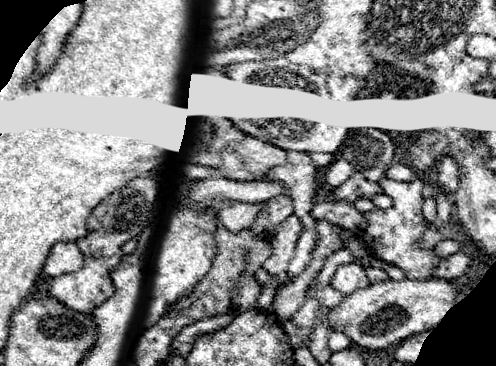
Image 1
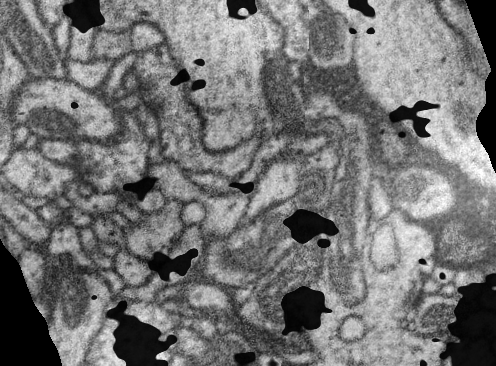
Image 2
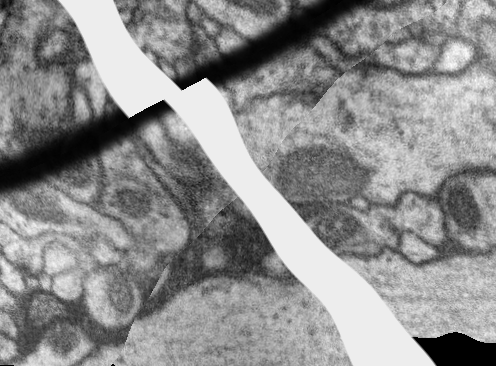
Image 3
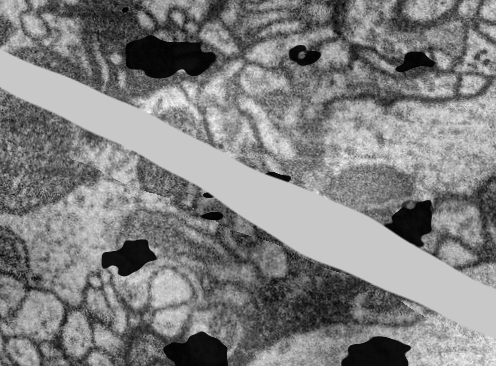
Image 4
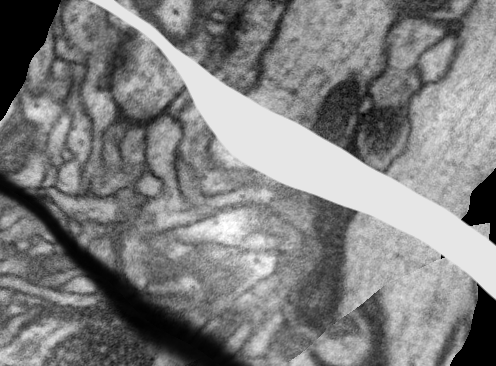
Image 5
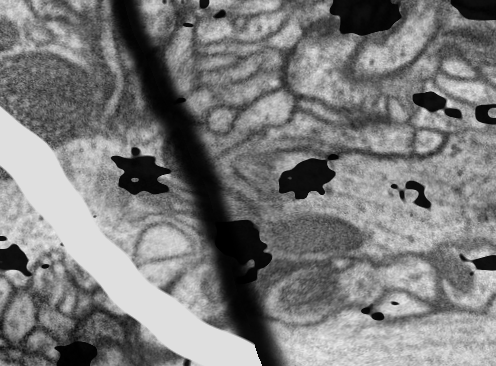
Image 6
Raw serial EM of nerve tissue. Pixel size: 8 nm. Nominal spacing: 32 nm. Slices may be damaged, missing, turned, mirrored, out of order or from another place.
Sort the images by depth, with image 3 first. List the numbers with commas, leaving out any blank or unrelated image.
3, 1, 4, 6, 5, 2

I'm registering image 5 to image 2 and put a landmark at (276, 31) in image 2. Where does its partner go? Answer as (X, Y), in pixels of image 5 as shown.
(381, 62)

